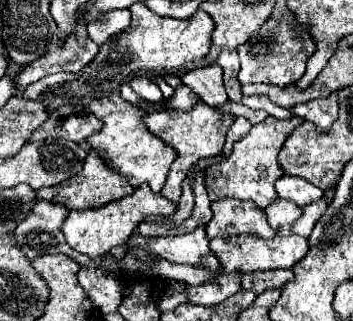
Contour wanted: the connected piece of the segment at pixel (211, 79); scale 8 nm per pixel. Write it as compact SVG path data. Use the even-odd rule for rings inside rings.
M219 64L195 68L181 76L181 82L189 86L207 106L221 106L227 102L227 92L223 88L223 70Z

